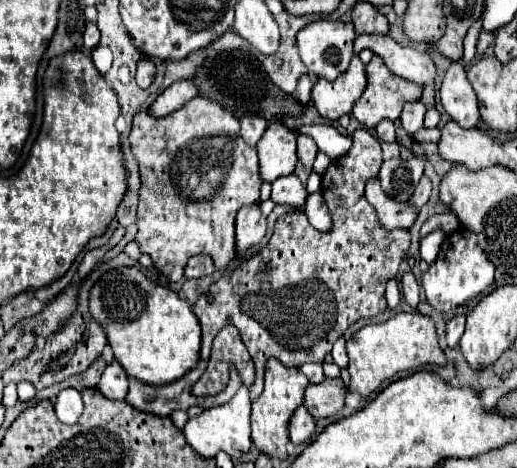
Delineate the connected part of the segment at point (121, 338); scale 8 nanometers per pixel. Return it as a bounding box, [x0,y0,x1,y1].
[89,267,199,385]

